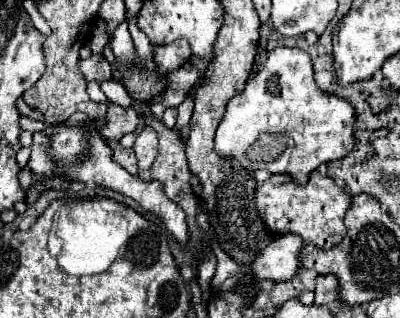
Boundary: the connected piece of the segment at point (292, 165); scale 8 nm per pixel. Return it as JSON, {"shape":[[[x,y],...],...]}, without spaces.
{"shape":[[[276,48],[270,52],[264,68],[246,82],[244,92],[236,94],[226,108],[226,114],[216,130],[216,152],[236,158],[246,170],[266,168],[272,174],[290,174],[296,182],[306,182],[308,174],[320,164],[344,158],[354,146],[356,112],[344,98],[322,92],[314,82],[310,54],[302,48]]]}

